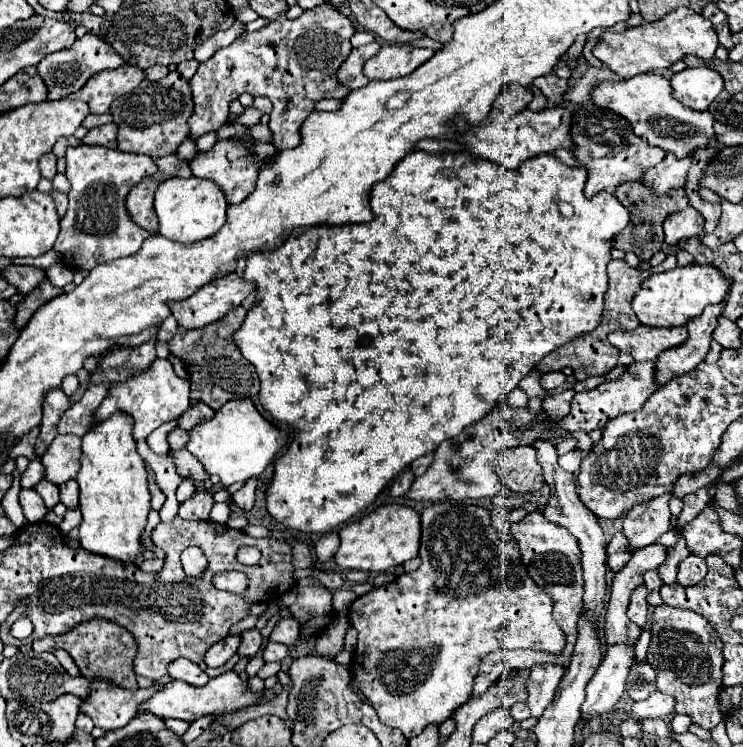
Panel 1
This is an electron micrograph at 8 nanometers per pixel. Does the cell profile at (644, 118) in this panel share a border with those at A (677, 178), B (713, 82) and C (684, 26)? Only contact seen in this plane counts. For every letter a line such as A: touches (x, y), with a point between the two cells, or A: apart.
A: touches (676, 156)
B: touches (682, 103)
C: touches (640, 74)

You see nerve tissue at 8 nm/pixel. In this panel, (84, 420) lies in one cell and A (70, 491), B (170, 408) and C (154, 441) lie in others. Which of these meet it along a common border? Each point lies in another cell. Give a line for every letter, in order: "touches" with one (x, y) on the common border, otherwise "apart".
A: apart
B: touches (100, 403)
C: apart

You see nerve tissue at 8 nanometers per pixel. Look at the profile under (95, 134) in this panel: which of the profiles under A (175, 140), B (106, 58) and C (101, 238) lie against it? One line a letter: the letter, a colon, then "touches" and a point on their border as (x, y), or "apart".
A: touches (117, 133)
B: apart
C: touches (99, 145)

